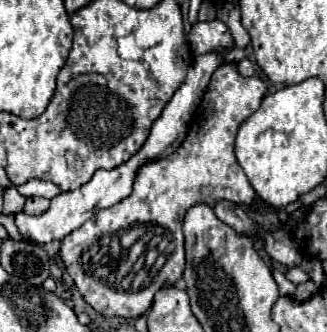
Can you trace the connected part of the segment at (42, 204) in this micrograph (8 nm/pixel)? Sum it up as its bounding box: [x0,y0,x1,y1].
[23,196,49,216]

